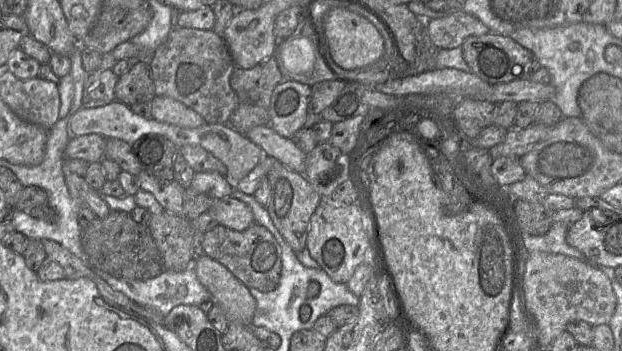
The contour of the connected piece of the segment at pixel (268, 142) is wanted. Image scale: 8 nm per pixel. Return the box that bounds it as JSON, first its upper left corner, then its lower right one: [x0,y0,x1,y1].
[246,125,307,173]

